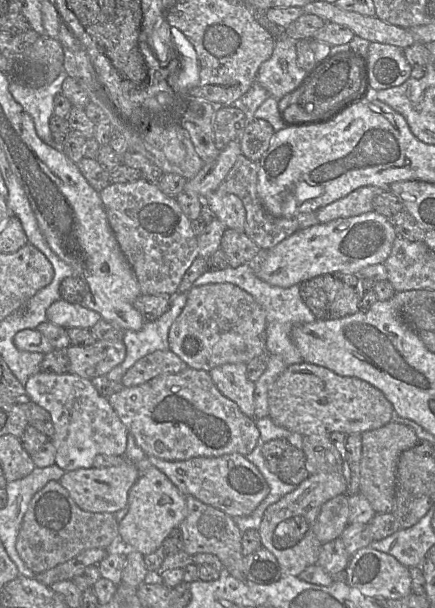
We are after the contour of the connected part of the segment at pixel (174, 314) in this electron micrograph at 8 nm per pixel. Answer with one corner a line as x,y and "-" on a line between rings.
187,293
171,295
168,310
154,321
147,321
139,331
126,330
123,342
126,356
121,363
122,376
140,358
155,351
167,351
170,326
179,316
187,301

